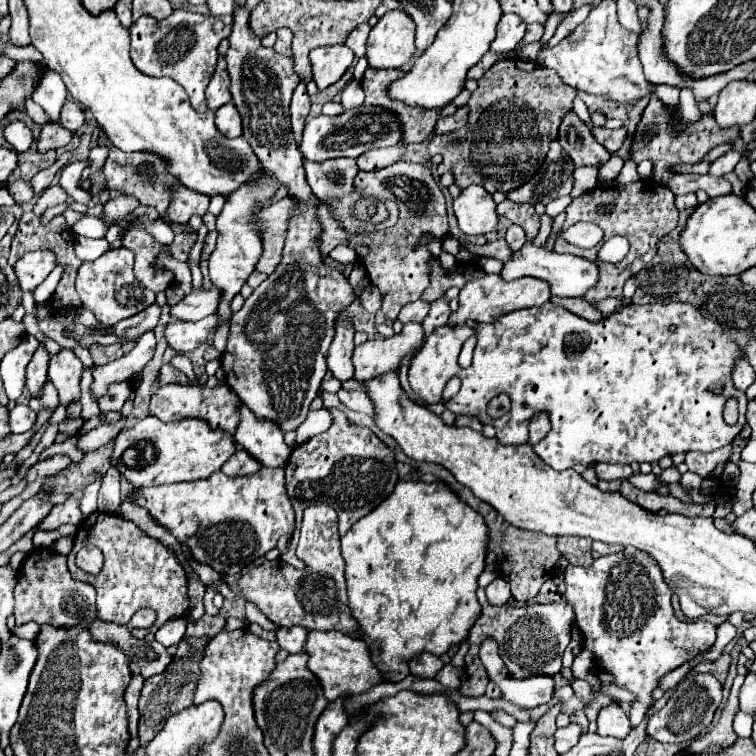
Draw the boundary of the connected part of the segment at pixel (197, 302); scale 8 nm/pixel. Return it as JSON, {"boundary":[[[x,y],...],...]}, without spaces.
{"boundary":[[[215,286],[209,290],[193,290],[177,306],[171,306],[171,316],[179,320],[201,320],[209,314],[215,314],[221,304],[221,290]]]}

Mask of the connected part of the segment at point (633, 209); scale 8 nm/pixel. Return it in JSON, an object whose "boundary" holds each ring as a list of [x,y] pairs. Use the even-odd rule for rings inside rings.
{"boundary":[[[639,180],[639,182],[633,182],[633,184],[627,184],[627,186],[607,186],[607,188],[595,188],[587,194],[581,194],[579,198],[575,198],[569,206],[567,206],[567,218],[565,218],[565,224],[563,224],[563,230],[577,224],[577,222],[593,222],[597,224],[605,236],[603,240],[591,248],[591,250],[585,250],[585,248],[579,248],[579,246],[573,246],[569,244],[567,240],[559,238],[555,242],[555,252],[565,252],[565,254],[575,254],[575,256],[583,256],[587,260],[597,260],[597,252],[601,248],[601,244],[605,240],[609,240],[611,236],[625,236],[629,240],[629,252],[627,256],[619,262],[619,264],[607,264],[607,262],[599,262],[599,272],[601,272],[601,280],[599,284],[589,290],[585,294],[585,300],[589,304],[599,304],[601,300],[605,298],[623,298],[623,284],[629,276],[635,276],[639,270],[643,270],[649,260],[657,254],[657,244],[659,240],[669,234],[675,226],[677,226],[677,220],[679,220],[679,210],[675,208],[675,194],[663,186],[663,184],[657,184],[653,180]],[[601,206],[609,206],[611,212],[607,214],[599,214],[597,210]]]}

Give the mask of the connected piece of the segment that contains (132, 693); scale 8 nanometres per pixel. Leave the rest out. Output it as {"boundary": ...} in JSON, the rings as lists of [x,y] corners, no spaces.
{"boundary":[[[133,674],[131,682],[129,682],[127,690],[125,690],[125,704],[127,704],[127,714],[129,714],[129,734],[131,734],[131,738],[137,736],[137,720],[139,720],[137,700],[139,700],[143,682],[145,682],[145,678],[141,674]]]}

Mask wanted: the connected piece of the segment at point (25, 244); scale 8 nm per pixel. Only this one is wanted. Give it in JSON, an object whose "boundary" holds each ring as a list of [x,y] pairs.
{"boundary":[[[27,212],[21,216],[19,232],[13,238],[9,264],[17,262],[23,254],[31,250],[51,248],[57,254],[57,264],[65,264],[73,268],[73,274],[65,274],[69,278],[69,306],[79,306],[79,296],[75,292],[75,272],[81,266],[81,260],[73,252],[73,234],[71,228],[65,224],[63,216],[55,216],[49,224],[41,224],[39,216]]]}

